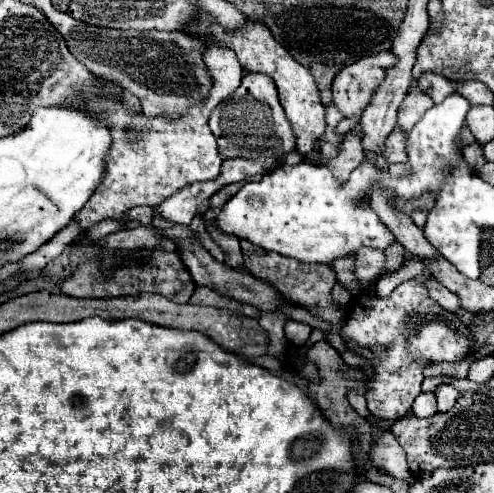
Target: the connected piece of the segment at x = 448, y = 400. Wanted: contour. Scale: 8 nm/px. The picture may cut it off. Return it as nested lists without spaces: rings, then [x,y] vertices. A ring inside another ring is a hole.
[[[449,384],[437,386],[437,388],[433,390],[433,394],[435,394],[435,398],[437,398],[437,410],[439,410],[439,412],[451,410],[451,406],[457,402],[457,398],[461,398],[463,392],[465,392],[465,390],[453,388],[453,386],[449,386]]]

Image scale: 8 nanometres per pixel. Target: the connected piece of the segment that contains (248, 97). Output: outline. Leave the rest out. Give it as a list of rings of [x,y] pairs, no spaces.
[[[247,72],[241,86],[213,110],[209,126],[217,138],[219,154],[223,160],[261,156],[283,158],[295,148],[295,132],[283,112],[283,106],[279,104],[275,82],[265,74]]]

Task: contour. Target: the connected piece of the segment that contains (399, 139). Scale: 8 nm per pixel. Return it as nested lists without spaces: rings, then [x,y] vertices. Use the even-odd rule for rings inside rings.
[[[395,128],[391,136],[387,138],[387,148],[383,150],[383,156],[389,164],[405,162],[407,160],[407,132],[401,128]]]

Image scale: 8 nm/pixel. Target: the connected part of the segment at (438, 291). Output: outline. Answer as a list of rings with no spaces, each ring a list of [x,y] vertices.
[[[427,278],[425,282],[427,290],[429,290],[429,296],[447,312],[457,312],[459,310],[459,302],[457,302],[457,294],[445,290],[445,286],[441,286],[435,278]]]

